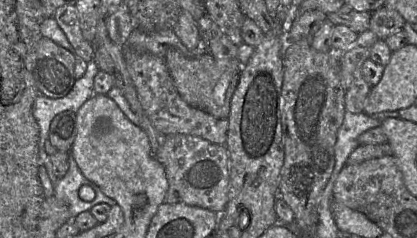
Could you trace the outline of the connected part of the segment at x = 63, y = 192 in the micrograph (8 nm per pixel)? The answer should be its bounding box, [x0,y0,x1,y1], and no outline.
[53,156,109,222]

